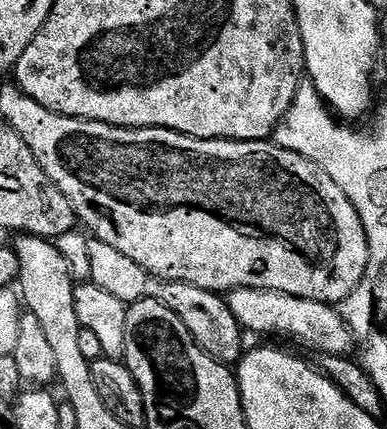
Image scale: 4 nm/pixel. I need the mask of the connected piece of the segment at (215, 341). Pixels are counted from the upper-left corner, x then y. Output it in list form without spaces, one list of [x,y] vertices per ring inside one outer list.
[[[96,238],[90,239],[87,251],[91,253],[89,280],[99,286],[99,290],[107,290],[107,294],[119,298],[127,306],[138,304],[140,300],[157,300],[160,304],[166,304],[181,319],[183,326],[187,326],[191,338],[195,338],[197,345],[211,358],[230,366],[240,361],[243,355],[243,329],[235,314],[231,314],[228,299],[224,295],[208,292],[178,280],[161,280],[155,274],[143,270],[139,262],[131,262],[127,254],[119,254],[115,246]]]

